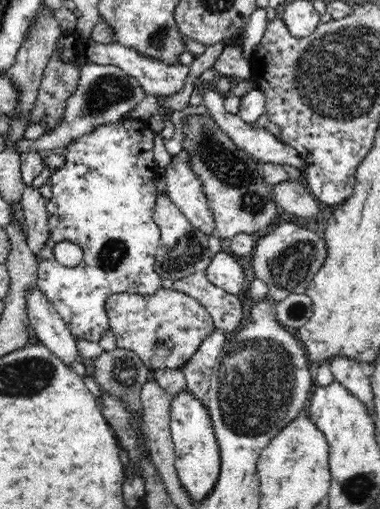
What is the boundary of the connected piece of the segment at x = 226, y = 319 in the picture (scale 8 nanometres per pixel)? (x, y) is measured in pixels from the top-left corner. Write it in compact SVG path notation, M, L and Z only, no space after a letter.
M205 270L175 279L173 289L200 302L212 316L215 327L220 326L228 333L238 329L244 317L244 307L240 299L210 283Z

